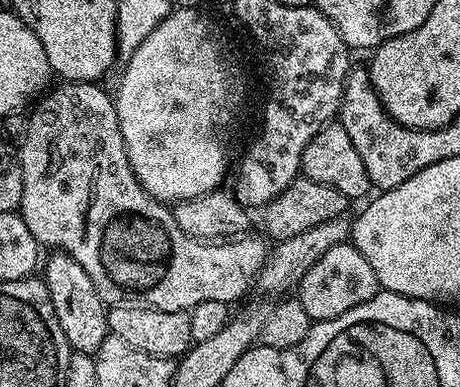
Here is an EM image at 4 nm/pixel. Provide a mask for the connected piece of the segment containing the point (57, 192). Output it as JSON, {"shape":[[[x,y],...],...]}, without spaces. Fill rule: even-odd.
{"shape":[[[64,81],[59,85],[61,87],[54,88],[55,86],[53,86],[32,107],[37,106],[28,115],[28,135],[18,147],[20,168],[24,174],[22,201],[18,213],[26,221],[30,233],[34,233],[37,243],[45,248],[52,247],[48,249],[59,249],[66,252],[70,257],[74,257],[78,261],[78,265],[82,265],[82,269],[86,269],[90,281],[94,281],[94,289],[98,289],[98,297],[102,297],[105,304],[108,305],[143,305],[163,311],[191,312],[192,308],[202,301],[222,301],[232,305],[235,304],[235,299],[242,298],[248,290],[251,292],[256,278],[260,276],[260,271],[264,267],[264,262],[268,259],[269,244],[259,234],[256,236],[252,235],[253,233],[245,233],[239,237],[229,238],[227,241],[201,241],[187,235],[182,229],[182,225],[178,225],[178,221],[174,221],[171,210],[150,193],[146,193],[146,189],[142,189],[142,185],[134,177],[134,173],[130,169],[130,161],[126,157],[126,149],[122,141],[122,129],[118,125],[118,113],[113,96],[109,92],[107,95],[96,83]]]}

